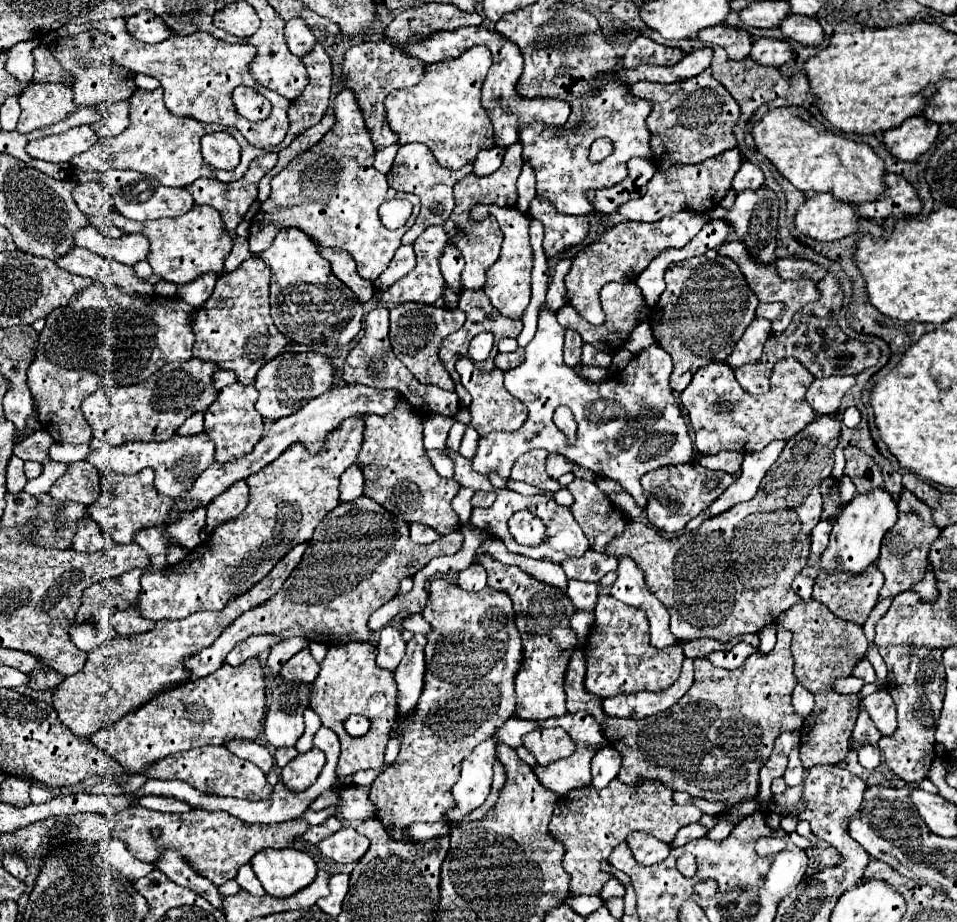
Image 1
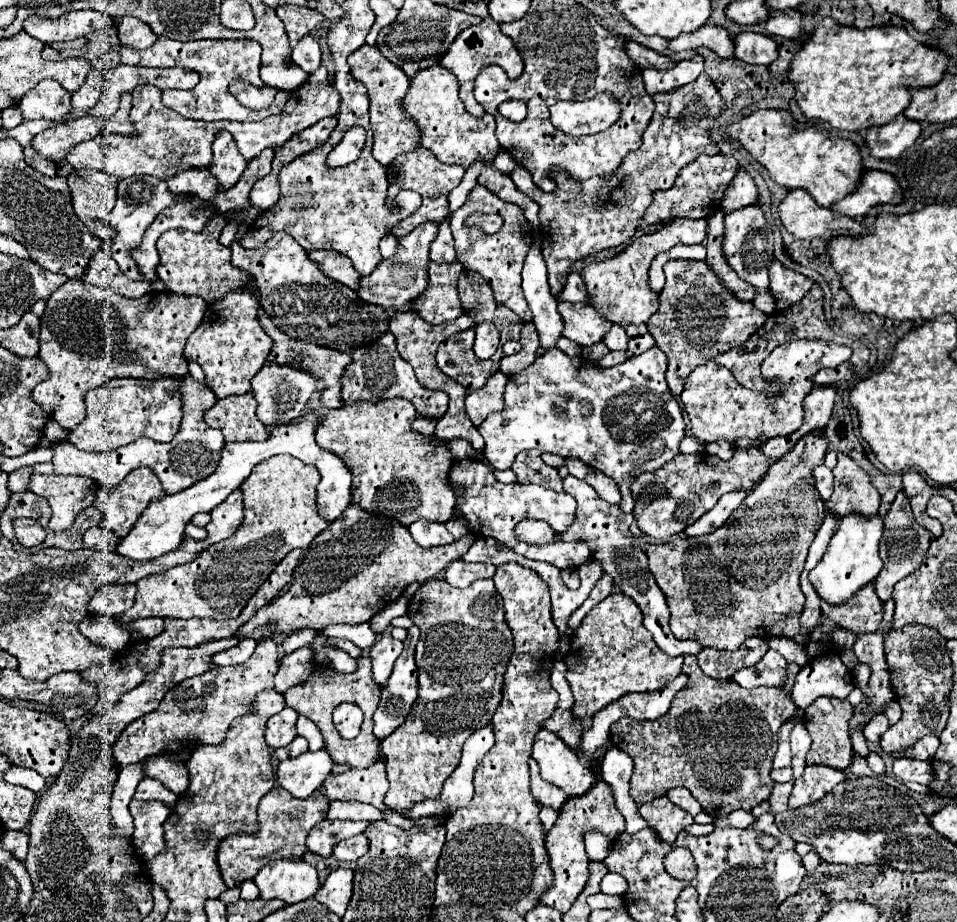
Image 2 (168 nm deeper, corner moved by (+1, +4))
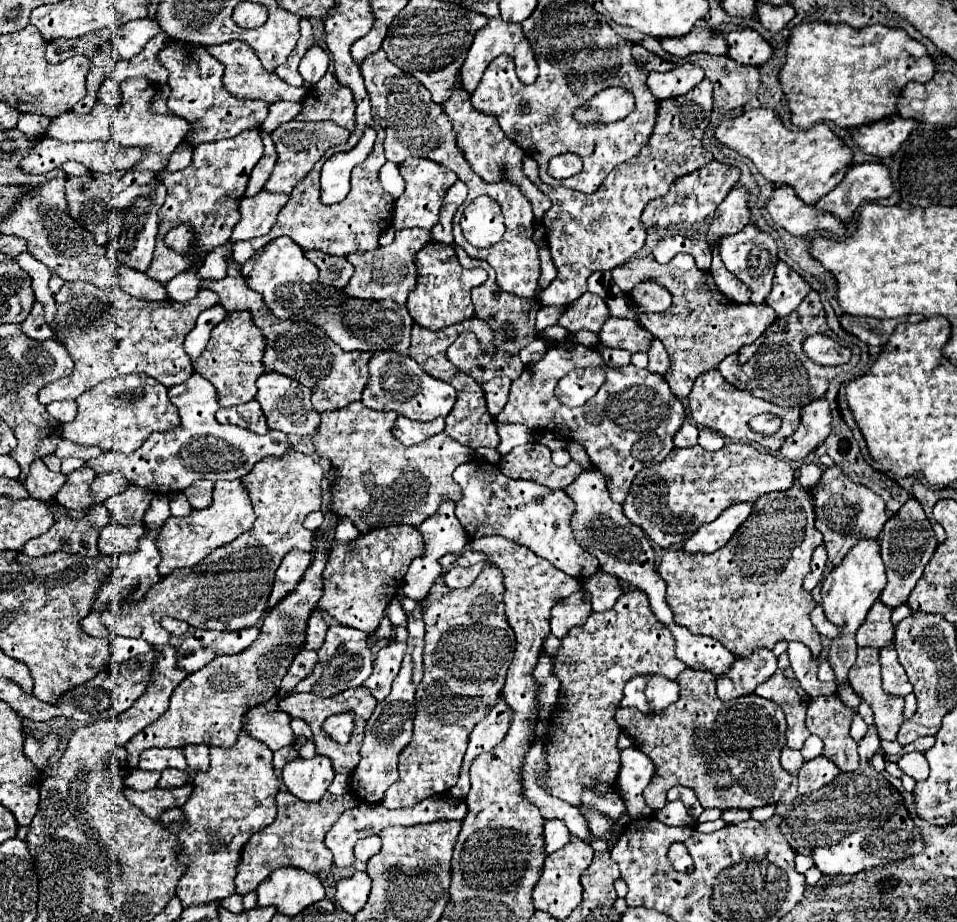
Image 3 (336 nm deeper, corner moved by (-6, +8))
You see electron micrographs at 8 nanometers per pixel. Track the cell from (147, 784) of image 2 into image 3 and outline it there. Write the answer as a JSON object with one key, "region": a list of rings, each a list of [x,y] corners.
{"region":[[[131,769],[129,777],[125,779],[125,785],[135,791],[151,791],[157,787],[161,773],[159,771],[143,771],[143,769]]]}

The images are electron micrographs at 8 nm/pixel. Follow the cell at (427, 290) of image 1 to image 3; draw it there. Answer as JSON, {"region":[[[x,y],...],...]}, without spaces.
{"region":[[[407,229],[407,231],[397,231],[395,241],[387,247],[379,247],[379,251],[373,251],[369,255],[349,255],[349,263],[355,267],[355,273],[345,287],[345,293],[351,297],[361,297],[361,299],[393,299],[401,307],[407,303],[407,295],[415,289],[417,285],[417,267],[415,267],[415,255],[431,241],[431,231],[423,229]]]}

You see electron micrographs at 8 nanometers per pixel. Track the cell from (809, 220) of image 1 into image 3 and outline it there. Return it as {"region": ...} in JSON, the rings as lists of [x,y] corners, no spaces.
{"region":[[[781,185],[773,191],[767,211],[773,221],[791,235],[807,235],[817,229],[817,209],[803,203],[787,185]]]}

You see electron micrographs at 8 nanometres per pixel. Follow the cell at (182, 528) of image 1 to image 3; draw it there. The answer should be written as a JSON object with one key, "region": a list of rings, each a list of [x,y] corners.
{"region":[[[211,481],[193,483],[183,493],[185,493],[185,497],[193,509],[205,509],[213,503],[213,497],[211,497],[213,495],[213,483]]]}

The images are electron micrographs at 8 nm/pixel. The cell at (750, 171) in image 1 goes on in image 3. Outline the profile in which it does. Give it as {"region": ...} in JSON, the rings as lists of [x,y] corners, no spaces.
{"region":[[[737,185],[735,189],[731,189],[727,199],[717,207],[713,225],[709,227],[707,233],[707,243],[711,243],[713,247],[715,241],[723,239],[725,235],[733,235],[735,231],[741,231],[749,221],[751,221],[749,189]]]}

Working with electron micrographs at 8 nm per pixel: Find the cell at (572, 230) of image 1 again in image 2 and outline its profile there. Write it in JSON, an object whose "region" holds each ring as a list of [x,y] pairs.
{"region":[[[702,73],[696,81],[670,93],[656,93],[652,99],[656,111],[644,131],[640,149],[624,157],[612,175],[604,179],[592,177],[584,183],[564,183],[556,191],[544,193],[532,183],[524,167],[516,165],[510,173],[516,187],[540,205],[542,255],[548,265],[548,283],[554,297],[560,295],[560,287],[564,287],[572,263],[614,249],[634,237],[644,211],[652,203],[652,195],[670,189],[684,165],[692,163],[698,155],[720,153],[710,139],[710,129],[724,109],[724,99],[708,75]]]}

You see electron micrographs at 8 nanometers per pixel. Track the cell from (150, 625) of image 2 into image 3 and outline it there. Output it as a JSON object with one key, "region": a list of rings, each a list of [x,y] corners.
{"region":[[[163,617],[163,629],[167,629],[171,635],[179,637],[189,629],[189,625],[185,621],[179,621],[179,619],[173,619],[173,617]]]}

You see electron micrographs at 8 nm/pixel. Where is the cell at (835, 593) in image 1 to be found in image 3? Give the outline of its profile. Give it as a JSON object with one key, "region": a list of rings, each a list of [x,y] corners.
{"region":[[[881,601],[869,609],[867,619],[857,629],[857,645],[859,647],[885,647],[893,641],[893,625],[891,625],[891,609],[887,609]]]}

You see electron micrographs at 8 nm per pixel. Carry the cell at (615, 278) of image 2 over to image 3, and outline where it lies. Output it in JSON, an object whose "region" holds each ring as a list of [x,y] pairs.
{"region":[[[647,279],[645,283],[639,283],[631,291],[631,299],[641,311],[661,313],[667,307],[671,307],[671,293],[653,279]]]}

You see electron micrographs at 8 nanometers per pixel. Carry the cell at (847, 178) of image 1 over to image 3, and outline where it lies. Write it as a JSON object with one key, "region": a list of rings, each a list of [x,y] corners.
{"region":[[[759,107],[735,119],[723,121],[715,129],[715,137],[739,155],[749,157],[767,181],[793,187],[795,193],[809,205],[837,187],[847,175],[847,169],[853,165],[853,151],[825,123],[793,131],[783,125],[781,117],[773,109]]]}

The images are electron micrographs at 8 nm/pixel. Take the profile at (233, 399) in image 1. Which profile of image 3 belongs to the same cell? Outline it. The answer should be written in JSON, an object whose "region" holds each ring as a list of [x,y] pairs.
{"region":[[[255,399],[249,401],[249,403],[243,403],[243,405],[229,407],[229,409],[219,409],[217,411],[217,421],[239,425],[239,427],[255,431],[259,435],[265,435],[269,431],[267,423],[265,423],[265,415],[261,413],[261,407]]]}

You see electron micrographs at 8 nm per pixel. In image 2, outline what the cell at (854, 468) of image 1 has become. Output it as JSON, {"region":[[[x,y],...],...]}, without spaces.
{"region":[[[838,455],[834,473],[834,491],[824,501],[826,509],[838,519],[860,513],[862,517],[874,517],[880,507],[880,495],[872,487],[870,477],[846,455]]]}

